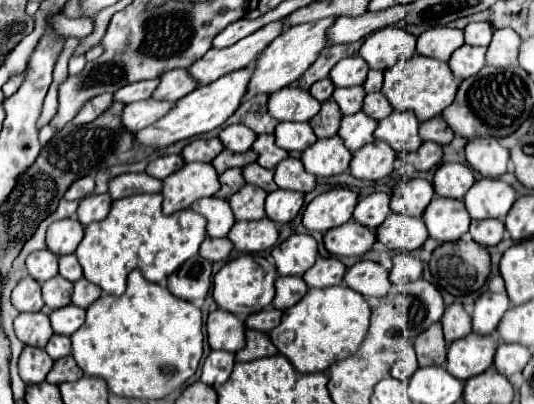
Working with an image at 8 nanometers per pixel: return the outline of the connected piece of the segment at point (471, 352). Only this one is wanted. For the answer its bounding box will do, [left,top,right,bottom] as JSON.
[445,332,497,380]

